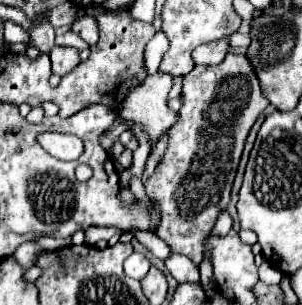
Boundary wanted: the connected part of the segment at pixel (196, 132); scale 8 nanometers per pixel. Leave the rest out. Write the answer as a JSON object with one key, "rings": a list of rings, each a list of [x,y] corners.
{"rings":[[[229,53],[215,67],[195,65],[193,71],[183,77],[181,97],[183,105],[179,119],[169,129],[165,155],[157,171],[145,181],[145,191],[149,197],[155,197],[163,209],[157,235],[171,251],[201,263],[205,239],[219,213],[229,205],[231,185],[249,129],[269,101],[263,97],[259,81],[243,53]]]}

